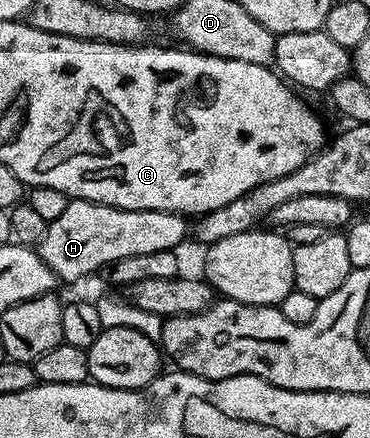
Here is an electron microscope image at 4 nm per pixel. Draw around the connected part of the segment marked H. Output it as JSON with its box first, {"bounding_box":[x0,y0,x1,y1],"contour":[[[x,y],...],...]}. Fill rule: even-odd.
{"bounding_box":[36,200,188,283],"contour":[[[71,200],[64,213],[56,216],[46,227],[44,240],[36,248],[39,256],[52,268],[52,272],[63,283],[74,282],[77,278],[86,278],[89,274],[101,271],[128,256],[144,256],[148,252],[177,251],[178,245],[188,238],[188,222],[181,214],[164,212],[163,210],[121,210],[115,206],[102,206],[98,202]]]}

